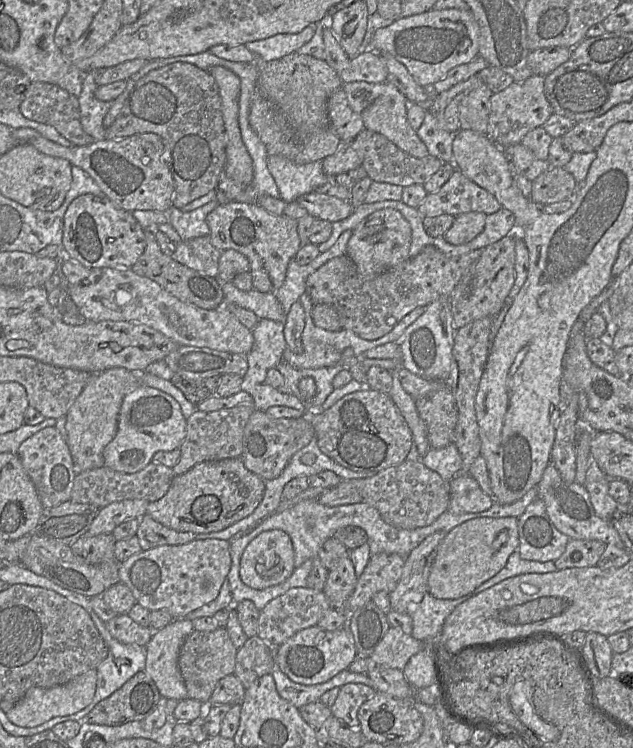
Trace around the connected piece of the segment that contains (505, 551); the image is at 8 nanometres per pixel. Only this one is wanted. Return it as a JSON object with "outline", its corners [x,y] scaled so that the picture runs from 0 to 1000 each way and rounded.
{"outline":[[[815,691],[749,693],[717,705],[687,735],[676,773],[676,790],[701,802],[724,801],[747,791],[784,769],[820,729]]]}

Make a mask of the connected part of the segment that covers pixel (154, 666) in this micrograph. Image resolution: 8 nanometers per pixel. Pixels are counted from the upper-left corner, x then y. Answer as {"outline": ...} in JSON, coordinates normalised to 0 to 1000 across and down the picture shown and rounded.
{"outline":[[[275,828],[243,844],[229,864],[229,898],[242,908],[258,933],[280,937],[297,933],[281,878],[288,861],[306,842],[303,830]]]}

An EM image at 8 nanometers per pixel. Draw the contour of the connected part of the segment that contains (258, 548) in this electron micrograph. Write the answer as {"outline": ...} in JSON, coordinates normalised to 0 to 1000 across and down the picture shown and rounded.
{"outline":[[[441,707],[408,714],[387,733],[379,749],[379,773],[401,787],[449,778],[466,761],[464,734],[457,715]]]}

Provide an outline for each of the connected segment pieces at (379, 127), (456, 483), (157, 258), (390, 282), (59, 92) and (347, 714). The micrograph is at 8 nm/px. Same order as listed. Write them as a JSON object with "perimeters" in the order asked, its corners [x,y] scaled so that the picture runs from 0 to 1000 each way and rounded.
{"perimeters":[[[[562,108],[545,111],[542,119],[548,127],[553,143],[570,155],[580,174],[607,180],[649,209],[668,211],[678,207],[671,191],[645,162],[643,143],[646,135],[624,114],[615,108],[605,111]]],[[[741,634],[716,638],[709,650],[711,668],[706,682],[716,687],[763,684],[779,674],[779,664],[768,662]]],[[[229,306],[231,332],[209,361],[221,369],[239,372],[284,401],[321,413],[343,413],[355,409],[354,390],[340,370],[299,358],[262,341],[253,332],[242,306]]],[[[678,328],[656,344],[643,345],[588,373],[572,370],[561,350],[543,340],[521,346],[491,366],[483,377],[483,390],[494,408],[526,409],[540,439],[553,440],[575,453],[592,455],[615,445],[656,412],[673,410],[695,397],[711,397],[728,370],[760,338],[761,333],[752,333],[728,342],[706,342]]],[[[51,110],[32,140],[44,159],[81,167],[120,195],[148,191],[128,166],[125,132],[92,114]]],[[[545,914],[537,918],[534,930],[521,945],[524,955],[542,963],[555,973],[569,977],[567,947],[594,926],[596,924],[589,918],[577,914]]]]}

